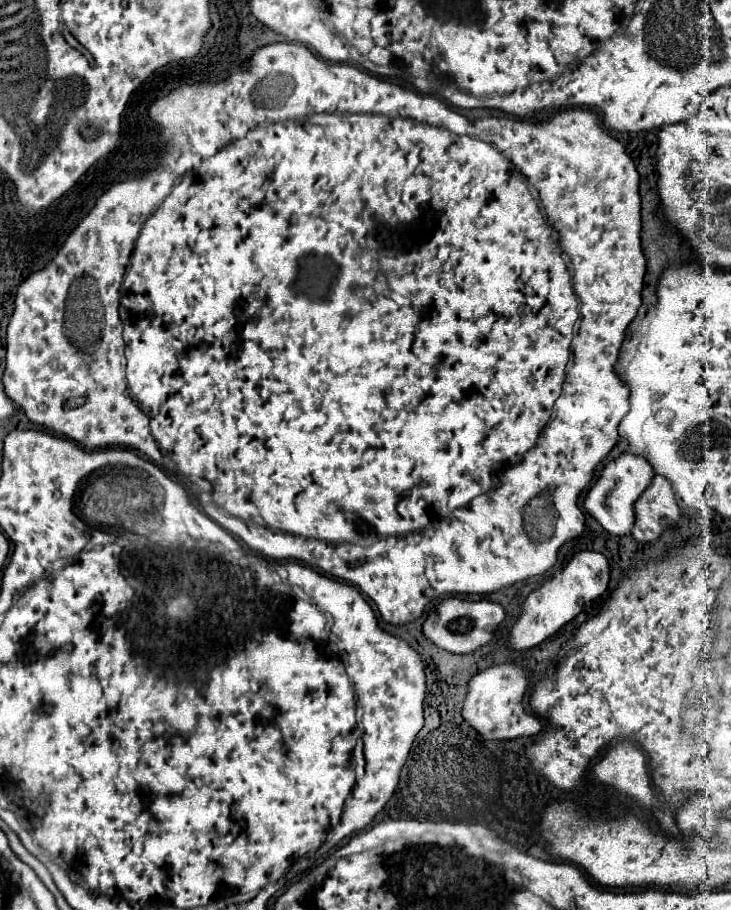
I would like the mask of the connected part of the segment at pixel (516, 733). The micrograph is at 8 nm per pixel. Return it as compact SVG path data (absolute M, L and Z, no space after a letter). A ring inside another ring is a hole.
M503 663L487 667L469 681L469 693L463 703L465 721L483 737L483 739L515 739L521 735L537 735L543 727L543 721L527 713L523 707L523 695L529 687L529 675L519 663Z

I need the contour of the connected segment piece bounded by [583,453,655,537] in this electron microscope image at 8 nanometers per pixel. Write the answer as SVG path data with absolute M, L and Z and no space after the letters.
M621 455L619 459L611 461L599 475L597 483L591 487L591 491L585 497L585 509L599 521L599 525L609 531L611 535L623 537L631 535L631 529L635 525L635 501L641 497L641 493L651 485L655 473L653 467L637 457L637 455Z

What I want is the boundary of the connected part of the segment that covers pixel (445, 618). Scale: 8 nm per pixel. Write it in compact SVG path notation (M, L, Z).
M449 597L449 599L443 599L441 605L435 609L433 619L429 613L429 617L423 623L423 633L437 647L449 653L465 655L465 653L473 653L481 649L483 645L487 645L493 639L495 629L503 623L503 619L505 619L505 609L499 603L491 603L487 599L463 601L457 597Z

